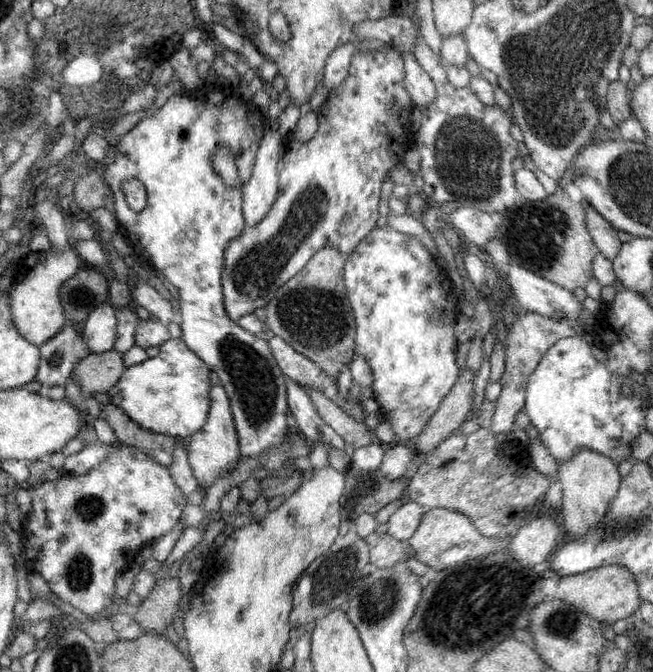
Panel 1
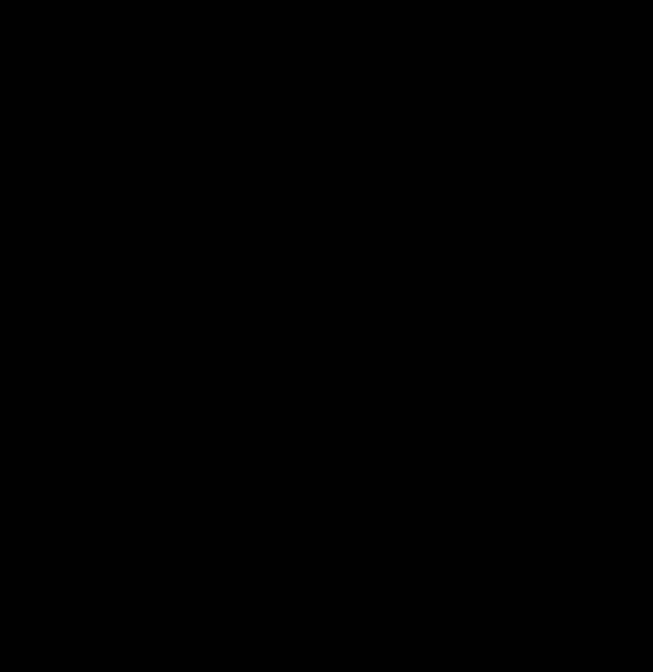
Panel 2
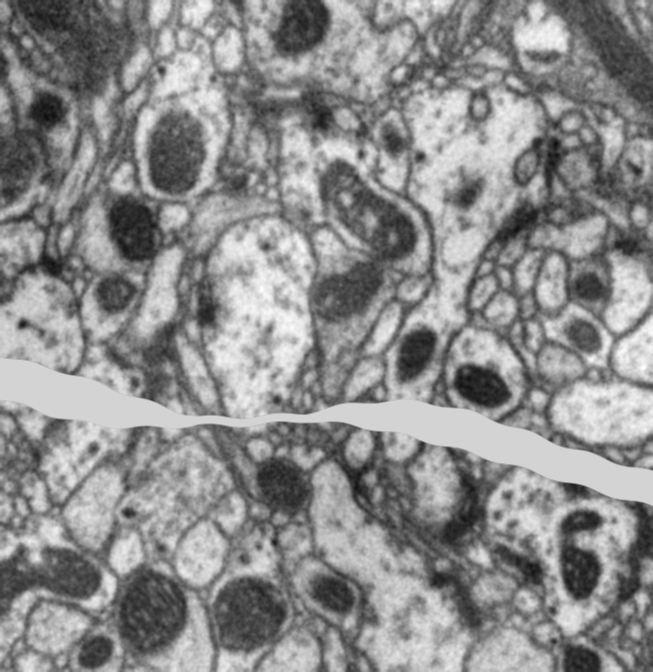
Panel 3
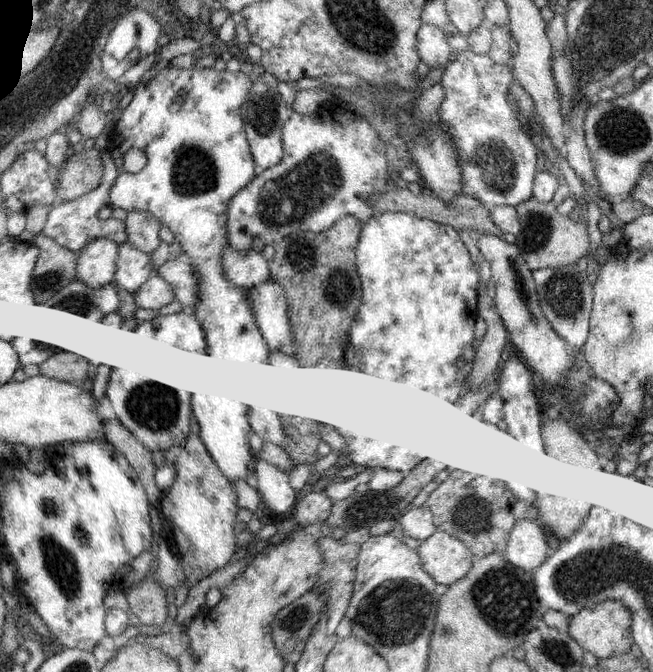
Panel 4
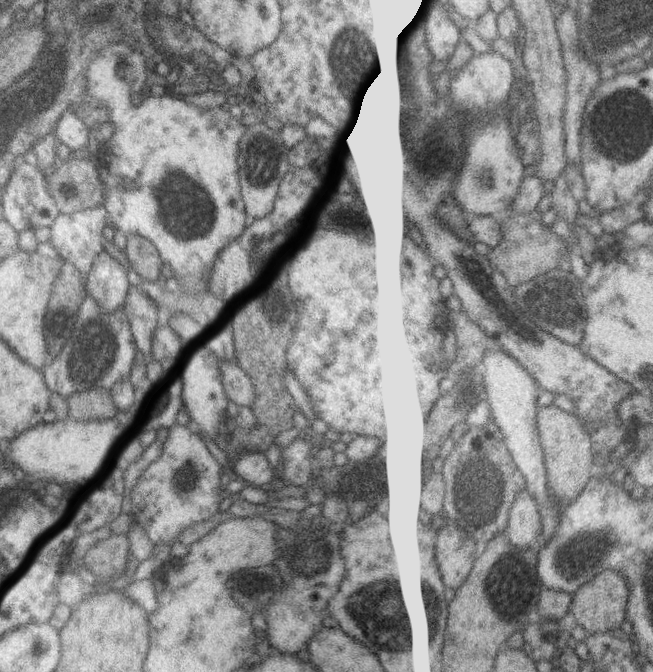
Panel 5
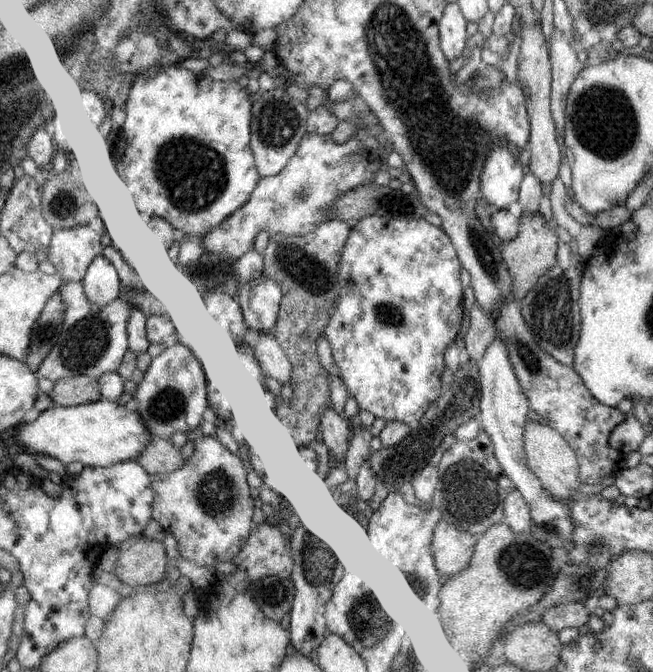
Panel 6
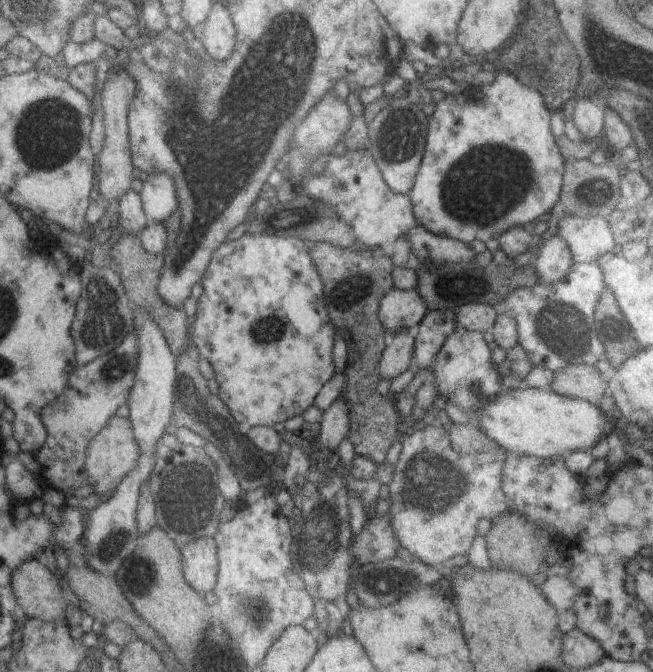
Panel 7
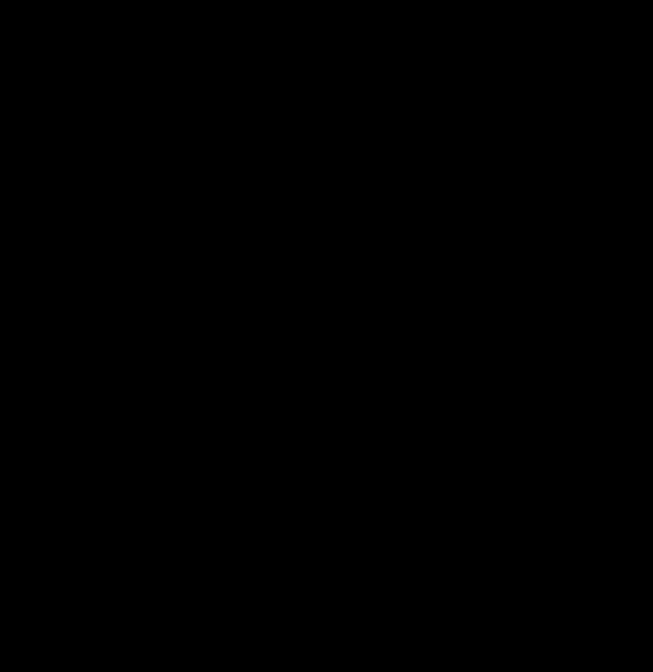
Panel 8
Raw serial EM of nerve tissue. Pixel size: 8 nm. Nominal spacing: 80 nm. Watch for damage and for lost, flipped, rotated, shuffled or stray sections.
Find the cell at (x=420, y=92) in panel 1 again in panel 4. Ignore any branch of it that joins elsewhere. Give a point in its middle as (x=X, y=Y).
(x=432, y=47)

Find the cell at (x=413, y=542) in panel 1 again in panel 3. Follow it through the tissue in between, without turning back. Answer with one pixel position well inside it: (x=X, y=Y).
(x=201, y=556)

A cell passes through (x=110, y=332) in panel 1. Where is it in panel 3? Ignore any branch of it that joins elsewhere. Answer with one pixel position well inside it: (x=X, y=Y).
(x=549, y=287)

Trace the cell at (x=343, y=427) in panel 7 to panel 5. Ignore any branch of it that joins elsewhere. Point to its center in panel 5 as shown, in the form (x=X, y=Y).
(x=298, y=461)

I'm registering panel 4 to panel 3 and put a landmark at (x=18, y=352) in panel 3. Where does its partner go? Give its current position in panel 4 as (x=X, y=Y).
(x=652, y=356)

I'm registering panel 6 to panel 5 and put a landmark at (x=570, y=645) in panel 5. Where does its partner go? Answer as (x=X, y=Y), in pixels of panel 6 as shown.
(x=600, y=620)

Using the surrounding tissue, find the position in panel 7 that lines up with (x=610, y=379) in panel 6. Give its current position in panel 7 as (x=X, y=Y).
(x=43, y=374)

